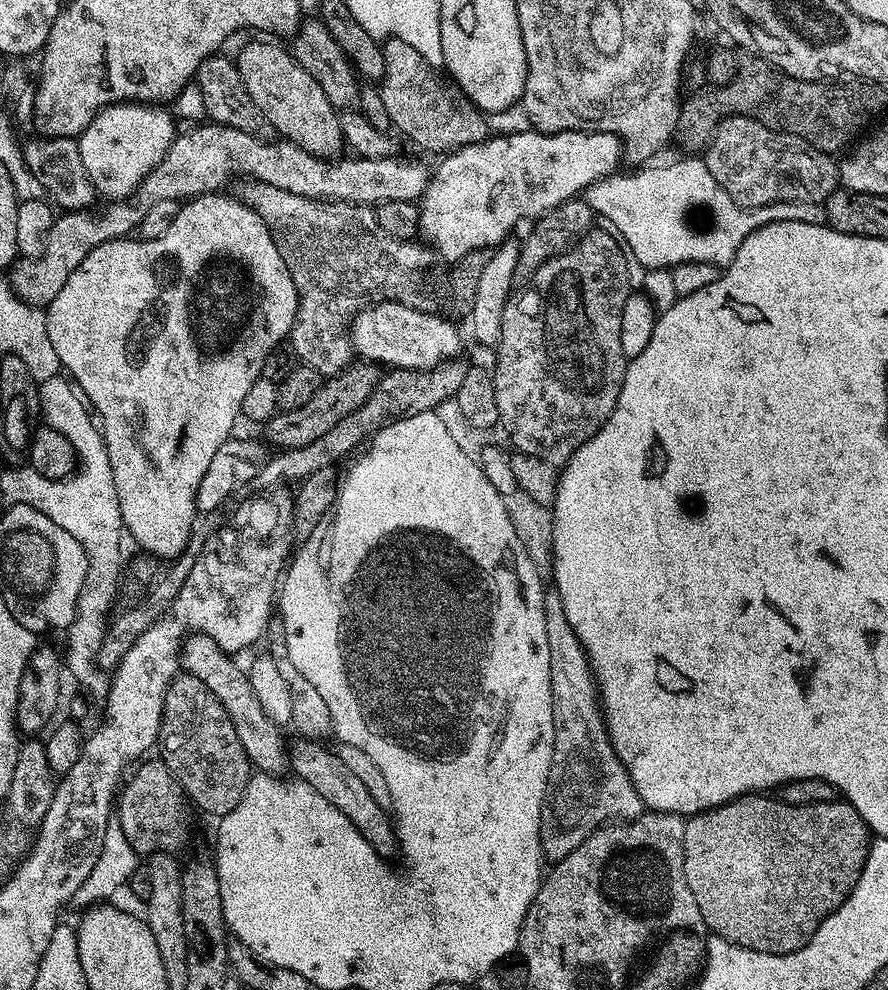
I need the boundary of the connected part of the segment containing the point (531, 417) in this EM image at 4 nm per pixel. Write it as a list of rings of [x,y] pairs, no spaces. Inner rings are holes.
[[[592,230],[587,235],[581,236],[575,246],[559,255],[545,259],[532,276],[532,281],[524,289],[517,291],[508,300],[506,310],[502,314],[502,334],[500,341],[496,343],[494,355],[496,355],[496,368],[491,369],[492,381],[494,382],[494,399],[498,401],[498,414],[502,428],[508,431],[512,439],[513,449],[516,452],[525,452],[534,458],[542,458],[542,462],[550,462],[557,466],[567,464],[569,458],[610,418],[614,406],[618,402],[618,394],[622,390],[624,372],[628,368],[629,357],[622,354],[622,306],[626,306],[630,295],[632,280],[628,277],[629,257],[622,247],[621,241],[611,231],[597,232]]]

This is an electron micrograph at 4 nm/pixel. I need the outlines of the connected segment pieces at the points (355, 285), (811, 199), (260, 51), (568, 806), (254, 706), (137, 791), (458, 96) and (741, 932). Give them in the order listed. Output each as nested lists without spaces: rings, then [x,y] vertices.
[[[256,182],[245,183],[245,188],[238,192],[239,199],[243,200],[248,207],[253,208],[256,213],[262,218],[262,222],[266,222],[266,226],[270,230],[270,234],[274,238],[274,242],[278,246],[278,254],[282,254],[282,262],[286,262],[286,270],[290,270],[290,278],[294,278],[294,290],[300,299],[300,305],[296,311],[296,321],[292,327],[292,335],[290,337],[290,345],[296,351],[296,356],[301,365],[314,369],[320,373],[321,377],[331,378],[344,371],[349,364],[354,360],[354,349],[352,347],[352,338],[350,335],[350,325],[352,320],[359,312],[363,312],[365,308],[374,305],[382,304],[386,300],[397,300],[399,304],[405,304],[411,308],[421,310],[432,310],[437,306],[436,296],[432,291],[436,288],[436,283],[443,281],[446,276],[445,269],[442,267],[440,255],[436,249],[431,246],[425,246],[420,242],[411,240],[399,240],[390,234],[386,234],[386,230],[382,230],[382,226],[378,226],[378,218],[375,211],[367,204],[348,204],[344,200],[315,200],[314,198],[306,198],[302,194],[290,194],[286,190],[278,190],[261,186]]]
[[[727,116],[716,127],[716,133],[712,135],[712,141],[708,143],[702,159],[710,174],[714,174],[718,186],[722,186],[726,194],[730,194],[730,198],[739,208],[761,208],[767,204],[785,204],[787,200],[823,204],[840,184],[840,169],[829,153],[811,148],[806,141],[795,136],[770,130],[762,126],[762,122],[745,116]]]
[[[256,38],[237,56],[234,63],[240,71],[240,83],[244,85],[246,94],[254,102],[257,112],[264,117],[269,129],[283,139],[297,144],[315,156],[336,158],[345,151],[346,145],[338,110],[322,94],[322,86],[302,70],[287,47],[279,48],[276,44],[267,44],[267,39]]]
[[[554,590],[545,591],[546,642],[550,642],[550,686],[552,687],[552,709],[554,710],[554,738],[556,749],[552,755],[552,765],[548,775],[548,789],[544,795],[544,809],[540,819],[540,849],[549,861],[563,860],[595,829],[609,822],[623,822],[638,818],[645,812],[644,803],[634,790],[634,782],[626,766],[618,758],[611,740],[608,739],[608,723],[600,706],[600,690],[596,687],[596,676],[592,673],[589,660],[574,626],[562,610],[562,598]]]
[[[192,634],[184,642],[184,649],[180,652],[180,664],[184,667],[181,669],[187,675],[198,678],[198,682],[204,683],[206,690],[210,690],[210,694],[214,694],[214,698],[222,702],[230,722],[234,722],[238,742],[242,742],[242,750],[246,750],[253,769],[264,774],[283,773],[280,771],[289,767],[290,752],[286,744],[284,748],[284,736],[280,733],[283,732],[281,725],[266,718],[266,710],[262,710],[254,690],[250,690],[247,671],[243,667],[239,668],[232,661],[235,659],[229,653],[223,652],[218,642],[214,642],[214,638]]]
[[[145,759],[139,765],[141,768],[133,774],[132,781],[128,785],[127,783],[123,785],[114,812],[118,817],[118,824],[120,820],[121,834],[128,839],[128,844],[134,851],[144,852],[143,854],[153,852],[176,854],[188,836],[188,824],[184,821],[186,793],[180,787],[179,780],[172,775],[172,771],[164,765],[163,759],[155,759]]]
[[[388,38],[382,47],[386,70],[378,81],[380,100],[385,114],[402,135],[409,136],[418,147],[439,154],[488,139],[490,129],[484,121],[487,120],[485,113],[470,103],[464,91],[443,71],[428,64],[407,42]]]
[[[749,794],[739,796],[737,800],[726,802],[717,808],[711,808],[705,812],[699,812],[697,816],[689,816],[684,821],[684,869],[686,870],[686,882],[690,886],[690,894],[698,902],[698,910],[704,919],[703,927],[713,936],[720,936],[726,942],[742,946],[746,950],[758,950],[762,954],[771,956],[785,956],[791,952],[802,950],[814,938],[814,934],[820,928],[820,924],[854,890],[858,878],[864,869],[864,863],[868,857],[870,847],[870,829],[868,824],[854,806],[850,806],[843,799],[827,800],[821,804],[807,804],[806,806],[790,806],[778,798],[771,800],[768,794]]]

